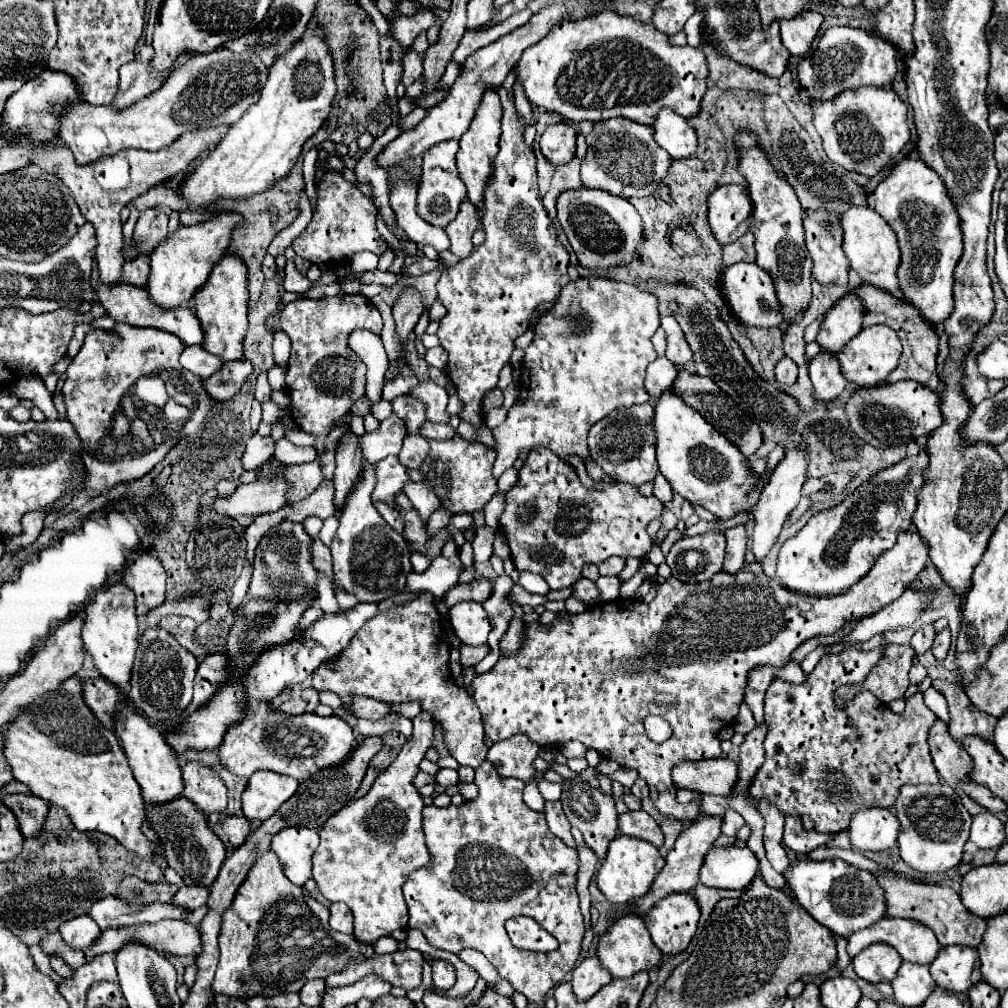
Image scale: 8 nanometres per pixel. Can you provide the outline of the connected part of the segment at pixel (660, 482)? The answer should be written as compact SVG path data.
M659 473L655 477L655 487L653 487L653 497L657 497L661 503L669 503L673 497L673 489L669 485L669 481Z

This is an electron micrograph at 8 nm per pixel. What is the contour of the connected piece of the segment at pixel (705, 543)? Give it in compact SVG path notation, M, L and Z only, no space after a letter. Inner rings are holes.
M709 531L709 533L703 533L699 537L687 537L677 545L685 545L687 549L695 549L695 551L709 557L709 563L703 567L703 571L699 571L697 575L691 577L695 583L707 581L715 573L721 571L723 555L725 555L725 535L721 531Z

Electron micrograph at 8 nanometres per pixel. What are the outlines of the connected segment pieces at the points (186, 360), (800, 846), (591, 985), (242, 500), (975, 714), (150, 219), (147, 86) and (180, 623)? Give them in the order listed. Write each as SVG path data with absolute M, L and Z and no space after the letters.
M191 345L191 347L185 347L185 351L181 353L181 365L193 375L207 379L221 367L221 361L219 357L207 353L201 345Z
M785 817L785 833L783 833L783 843L795 853L809 853L817 847L827 845L833 839L833 835L823 835L817 833L815 829L807 831L803 829L803 823L799 817Z
M597 955L583 959L583 963L573 969L573 979L571 979L573 993L577 995L579 1001L591 999L609 981L611 981L611 973L607 973L607 969L603 969Z
M283 479L275 481L253 481L247 485L239 485L233 495L229 497L217 497L211 505L213 513L225 515L225 517L241 517L241 515L263 515L281 509L285 501L287 485Z
M933 679L931 687L939 689L939 693L943 693L943 697L947 699L949 717L951 717L949 733L955 741L961 741L967 735L977 735L981 739L991 741L997 721L995 717L975 709L975 705L971 705L969 697L963 693L963 689L957 683Z
M147 207L141 211L133 235L135 241L139 243L141 253L149 253L167 237L167 221L169 217L157 207Z
M131 61L119 69L119 77L119 93L111 105L115 105L117 109L125 109L143 99L147 93L159 89L159 85L169 77L169 73L163 73L163 77L159 77L157 73L151 73L149 65Z
M167 615L159 623L161 629L171 633L185 649L189 649L199 661L203 661L203 649L193 643L193 631L195 631L195 621L191 617L177 617L177 615Z

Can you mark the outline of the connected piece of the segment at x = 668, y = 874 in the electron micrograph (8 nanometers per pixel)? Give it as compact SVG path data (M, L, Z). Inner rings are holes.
M701 817L699 821L693 821L691 827L687 827L681 837L675 841L673 849L667 855L667 863L661 869L661 873L655 877L651 889L647 891L647 897L641 897L639 901L633 901L631 905L631 913L637 915L645 915L657 901L661 901L663 897L671 895L671 893L679 893L679 891L691 891L695 889L695 885L699 883L699 869L703 863L705 853L711 849L713 841L721 835L721 819L719 817Z

